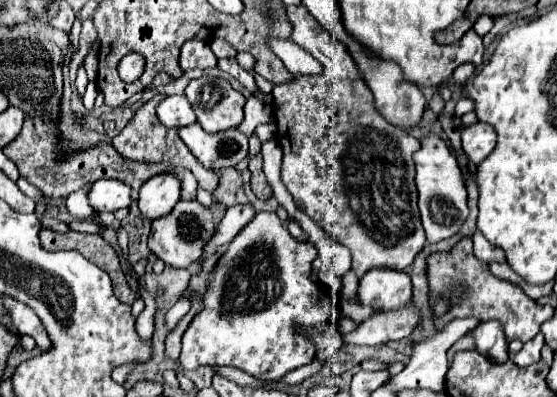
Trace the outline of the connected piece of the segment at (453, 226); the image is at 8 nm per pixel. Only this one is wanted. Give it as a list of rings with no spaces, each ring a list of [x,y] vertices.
[[[427,134],[419,142],[421,142],[421,148],[413,154],[415,184],[417,184],[417,194],[419,194],[419,212],[421,212],[421,222],[425,228],[427,242],[435,244],[439,240],[445,240],[457,234],[461,224],[465,222],[469,214],[467,190],[465,190],[457,160],[451,154],[445,140],[437,134]]]

